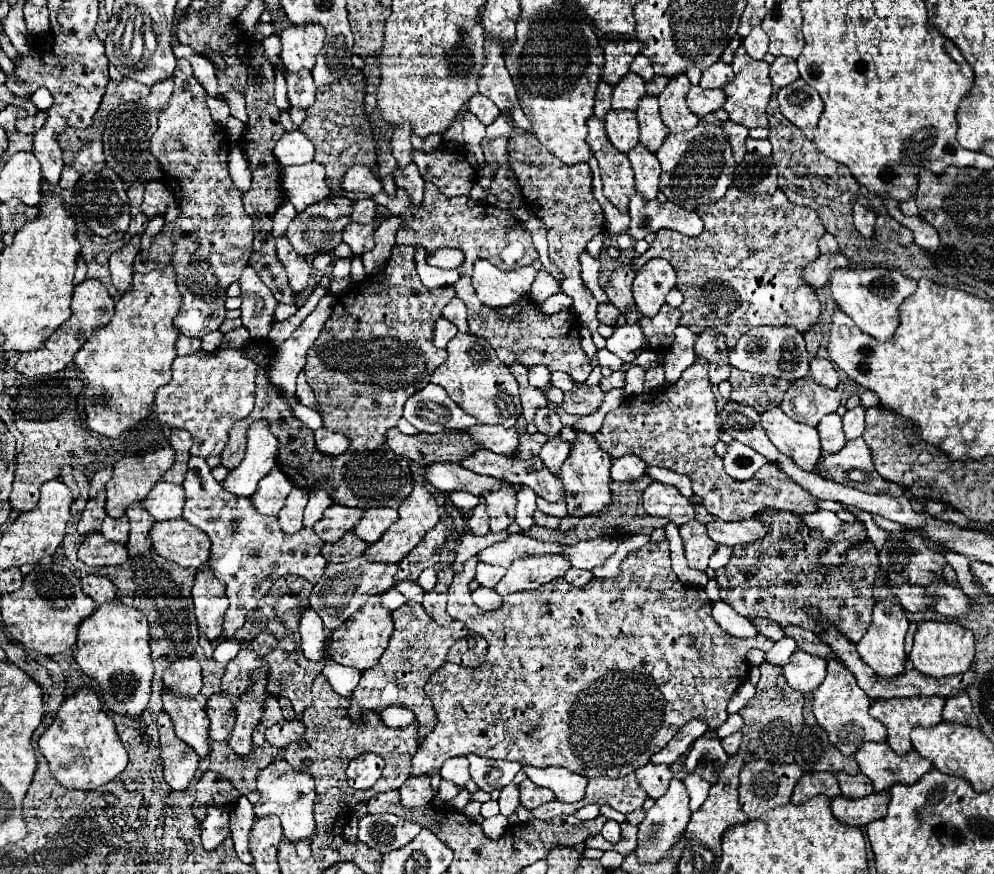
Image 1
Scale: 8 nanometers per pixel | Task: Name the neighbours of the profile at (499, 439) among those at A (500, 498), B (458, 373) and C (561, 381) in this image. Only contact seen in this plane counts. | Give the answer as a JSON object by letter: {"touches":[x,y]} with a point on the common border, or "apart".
{"A":"apart","B":{"touches":[495,424]},"C":"apart"}

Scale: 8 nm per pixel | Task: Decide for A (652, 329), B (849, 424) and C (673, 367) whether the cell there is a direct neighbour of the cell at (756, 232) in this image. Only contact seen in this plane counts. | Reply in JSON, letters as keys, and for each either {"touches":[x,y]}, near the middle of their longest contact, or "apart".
{"A":{"touches":[680,315]},"B":"apart","C":{"touches":[690,327]}}

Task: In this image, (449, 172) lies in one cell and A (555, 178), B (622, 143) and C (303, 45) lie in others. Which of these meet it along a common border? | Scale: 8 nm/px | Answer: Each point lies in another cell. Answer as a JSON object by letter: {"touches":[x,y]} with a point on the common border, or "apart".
{"A":"apart","B":"apart","C":"apart"}

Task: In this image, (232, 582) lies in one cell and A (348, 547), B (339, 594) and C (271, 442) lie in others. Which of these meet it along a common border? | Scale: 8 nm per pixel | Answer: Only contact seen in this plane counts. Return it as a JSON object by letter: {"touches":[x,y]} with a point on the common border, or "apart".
{"A":{"touches":[322,553]},"B":{"touches":[322,574]},"C":{"touches":[232,492]}}

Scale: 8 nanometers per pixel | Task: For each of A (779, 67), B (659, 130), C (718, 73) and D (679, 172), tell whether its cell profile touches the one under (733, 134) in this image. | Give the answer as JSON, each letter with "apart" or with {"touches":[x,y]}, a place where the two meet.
{"A":"apart","B":"apart","C":"apart","D":{"touches":[728,143]}}

